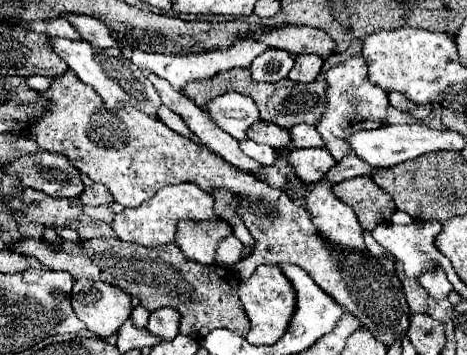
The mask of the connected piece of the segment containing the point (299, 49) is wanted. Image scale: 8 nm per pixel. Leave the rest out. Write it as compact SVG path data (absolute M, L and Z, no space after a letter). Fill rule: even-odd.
M283 25L269 33L257 33L255 39L275 49L287 49L293 55L315 53L323 59L329 59L337 47L335 39L331 39L325 31L315 27L297 27L297 25Z

